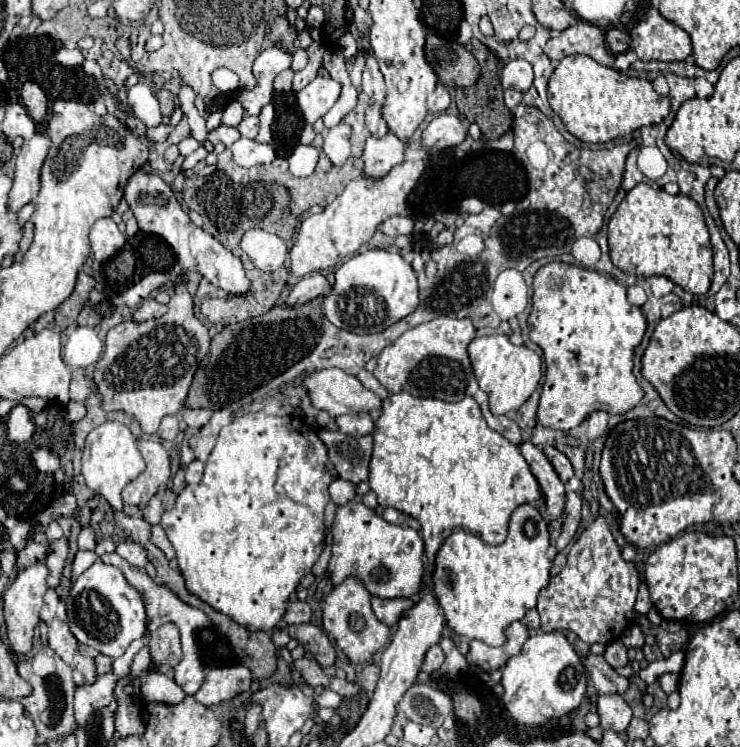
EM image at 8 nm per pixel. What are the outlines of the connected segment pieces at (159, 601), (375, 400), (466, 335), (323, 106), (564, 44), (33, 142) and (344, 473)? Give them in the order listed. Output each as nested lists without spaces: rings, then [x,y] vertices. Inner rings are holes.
[[[115,552],[113,554],[103,554],[101,556],[101,560],[105,562],[105,564],[113,564],[113,566],[117,566],[117,568],[121,568],[121,572],[125,574],[125,578],[127,578],[127,582],[133,586],[133,588],[137,588],[139,592],[143,592],[143,596],[145,596],[145,600],[147,600],[147,618],[149,618],[149,630],[155,630],[155,628],[159,628],[159,616],[163,616],[167,622],[173,622],[173,624],[177,624],[177,628],[181,630],[181,644],[183,644],[183,652],[185,652],[185,658],[191,658],[191,652],[195,654],[195,640],[193,640],[193,630],[201,630],[201,628],[207,628],[209,624],[211,624],[211,620],[209,620],[209,616],[205,614],[205,612],[201,612],[199,608],[193,608],[193,606],[189,606],[189,604],[185,604],[183,600],[179,600],[165,584],[159,584],[159,582],[155,582],[153,578],[149,578],[149,574],[145,572],[145,568],[137,568],[137,566],[131,566],[129,562],[125,562],[125,560],[121,560]]]
[[[339,368],[313,372],[303,380],[303,386],[311,392],[313,406],[327,410],[335,418],[351,412],[381,410],[383,404],[373,390],[367,390],[355,376]]]
[[[439,316],[431,322],[425,322],[421,326],[407,330],[391,346],[387,346],[379,354],[373,374],[381,382],[381,386],[385,386],[391,394],[409,392],[411,396],[439,398],[445,402],[459,402],[465,396],[471,396],[481,406],[483,418],[487,420],[489,428],[503,434],[509,442],[521,444],[523,438],[521,438],[519,426],[513,420],[509,420],[507,416],[493,416],[487,406],[487,394],[483,390],[479,390],[479,384],[475,380],[475,374],[473,374],[473,368],[469,362],[469,354],[467,354],[467,346],[475,336],[477,336],[477,332],[469,318],[459,320],[459,318]]]
[[[317,76],[311,84],[307,84],[303,90],[297,92],[297,106],[301,108],[305,126],[300,133],[300,144],[311,144],[315,138],[313,122],[317,118],[323,118],[331,106],[337,102],[341,94],[341,84],[333,78]]]
[[[583,20],[569,26],[567,30],[559,32],[557,36],[553,36],[545,44],[543,52],[551,60],[561,60],[563,56],[571,56],[571,54],[585,54],[585,56],[591,56],[593,60],[597,60],[599,64],[609,66],[609,68],[615,62],[615,56],[607,48],[605,34],[597,26],[587,24]]]
[[[37,132],[33,138],[25,140],[21,146],[21,152],[17,156],[17,166],[15,166],[15,178],[13,178],[13,188],[9,192],[9,208],[19,210],[23,208],[29,200],[33,200],[39,194],[41,188],[41,168],[47,158],[51,140],[47,134]]]
[[[319,430],[319,438],[325,442],[329,450],[329,460],[343,480],[359,484],[369,478],[373,436],[355,438],[337,430]]]

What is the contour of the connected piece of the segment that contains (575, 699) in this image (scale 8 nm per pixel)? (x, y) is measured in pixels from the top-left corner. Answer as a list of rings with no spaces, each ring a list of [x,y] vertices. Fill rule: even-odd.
[[[539,632],[527,640],[521,654],[513,656],[503,668],[503,704],[521,724],[537,726],[551,718],[561,718],[575,710],[587,688],[587,670],[581,654],[561,632]]]

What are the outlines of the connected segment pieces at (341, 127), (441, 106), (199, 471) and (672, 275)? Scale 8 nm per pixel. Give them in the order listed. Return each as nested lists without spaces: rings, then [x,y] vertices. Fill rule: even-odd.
[[[341,122],[337,126],[333,126],[327,134],[325,134],[325,142],[323,142],[323,152],[327,154],[327,158],[341,166],[347,158],[349,158],[349,136],[351,136],[351,126]]]
[[[437,84],[437,88],[427,96],[427,108],[433,114],[441,114],[449,108],[449,90],[443,84]]]
[[[193,460],[193,462],[187,466],[187,472],[185,472],[187,484],[197,484],[197,482],[203,478],[203,468],[205,468],[205,464],[203,464],[201,460]]]
[[[645,182],[637,184],[633,190],[627,192],[625,200],[619,204],[619,208],[609,220],[609,252],[611,252],[613,264],[627,274],[643,276],[643,278],[665,276],[673,280],[677,286],[681,286],[685,292],[691,292],[697,296],[707,294],[711,286],[713,250],[711,250],[709,230],[699,204],[695,204],[695,200],[691,200],[689,196],[683,196],[683,194],[671,196],[659,186],[645,184]]]

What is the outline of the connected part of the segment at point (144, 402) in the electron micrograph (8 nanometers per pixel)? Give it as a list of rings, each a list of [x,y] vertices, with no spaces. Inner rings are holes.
[[[177,284],[175,292],[169,302],[167,314],[155,320],[147,320],[143,324],[117,324],[107,332],[107,342],[105,342],[105,352],[103,358],[95,366],[93,380],[97,384],[97,392],[101,396],[101,406],[105,412],[125,412],[127,416],[135,418],[139,426],[143,428],[145,422],[161,422],[169,414],[177,414],[187,398],[193,374],[201,360],[205,358],[209,350],[209,332],[207,326],[195,318],[193,314],[193,298],[191,294]]]

